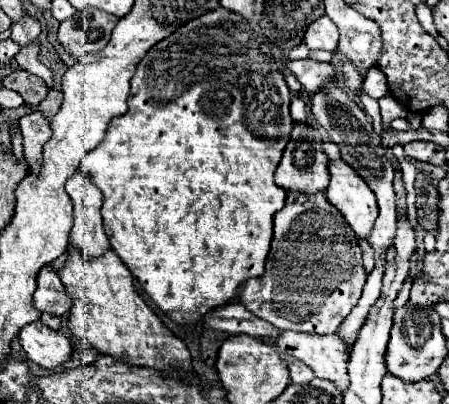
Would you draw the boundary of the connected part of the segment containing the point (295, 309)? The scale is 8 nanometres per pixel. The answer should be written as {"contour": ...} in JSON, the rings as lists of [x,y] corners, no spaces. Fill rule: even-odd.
{"contour":[[[299,192],[287,194],[287,204],[275,216],[275,236],[265,268],[267,272],[261,278],[251,278],[243,284],[239,300],[245,304],[245,308],[249,308],[249,312],[269,320],[269,324],[275,328],[309,334],[335,334],[339,324],[357,306],[367,280],[367,270],[363,268],[361,248],[355,232],[349,228],[349,224],[345,224],[341,212],[329,204],[321,192],[309,198]]]}

